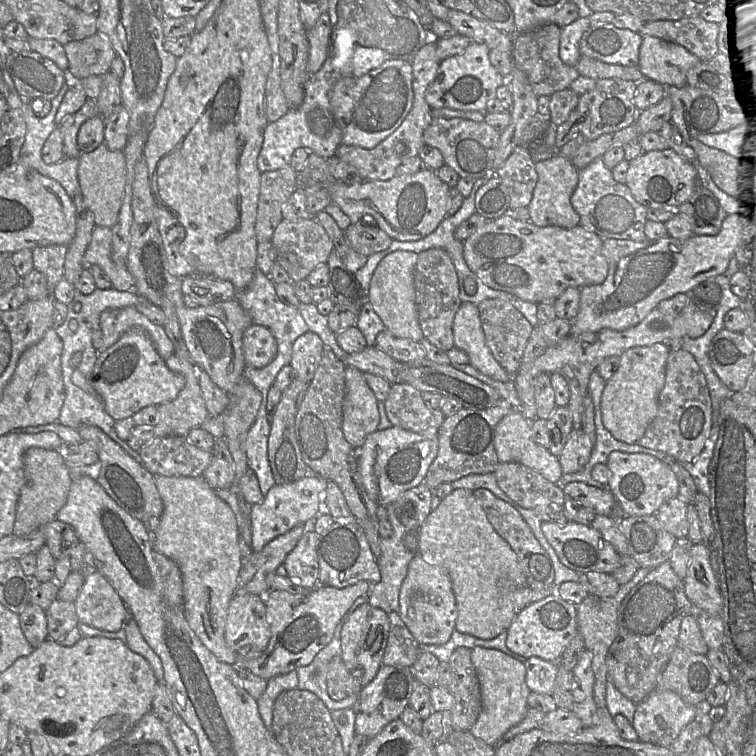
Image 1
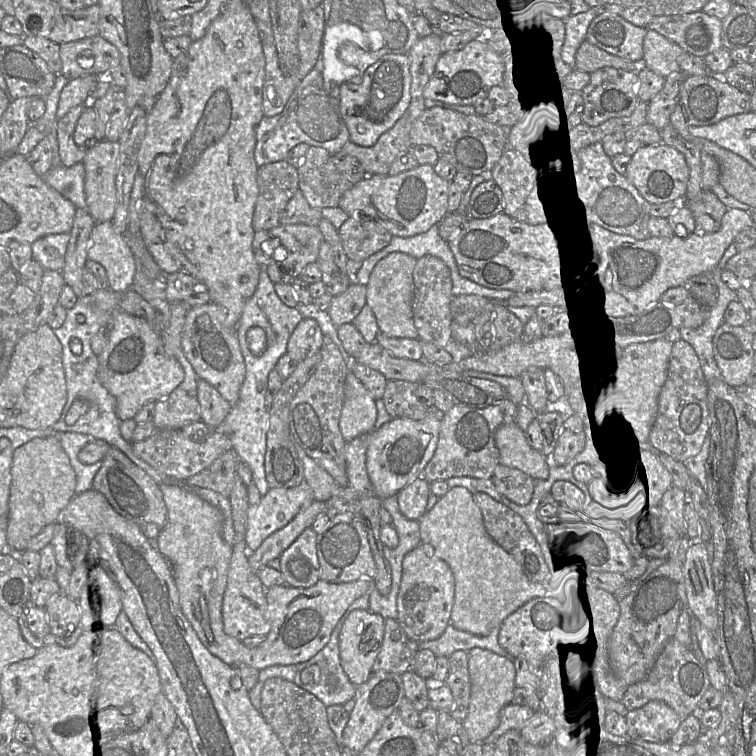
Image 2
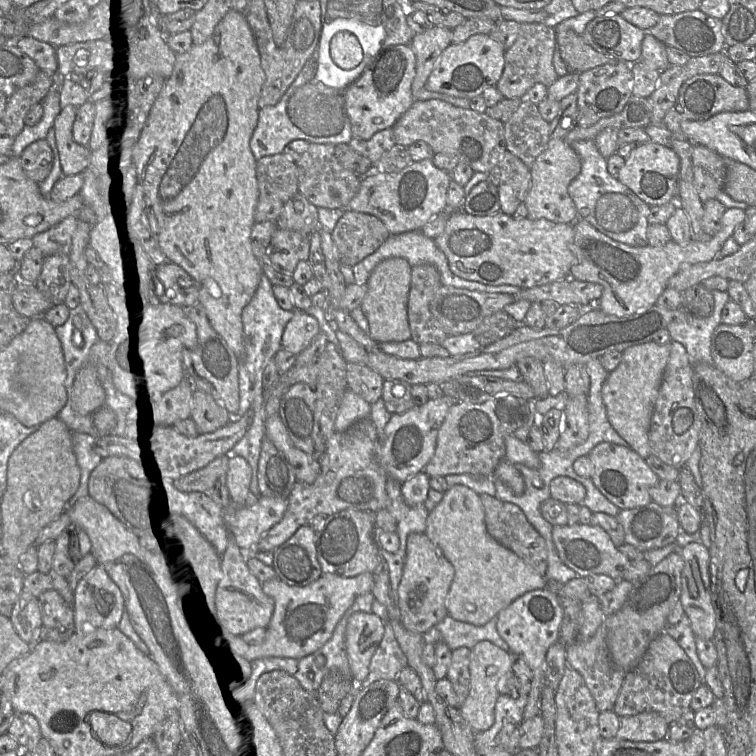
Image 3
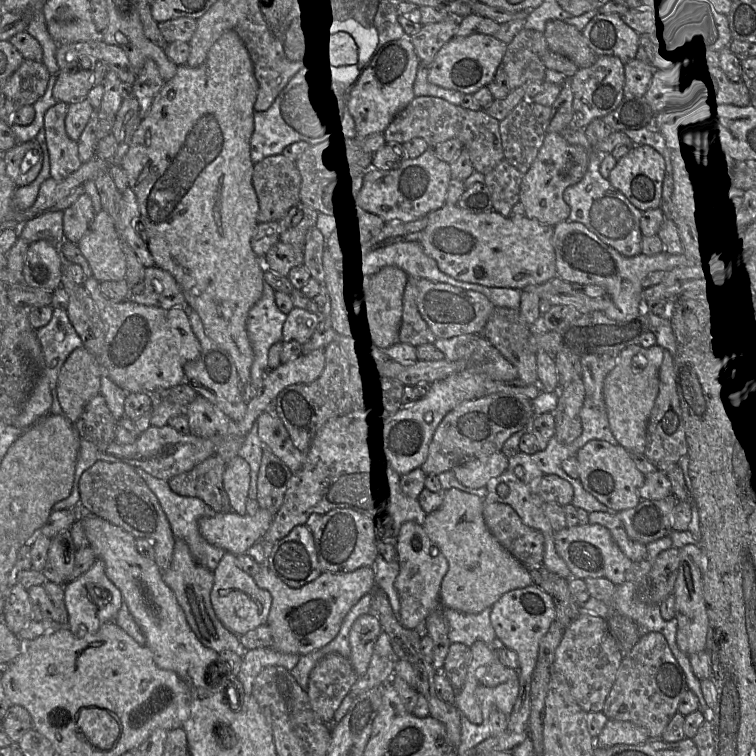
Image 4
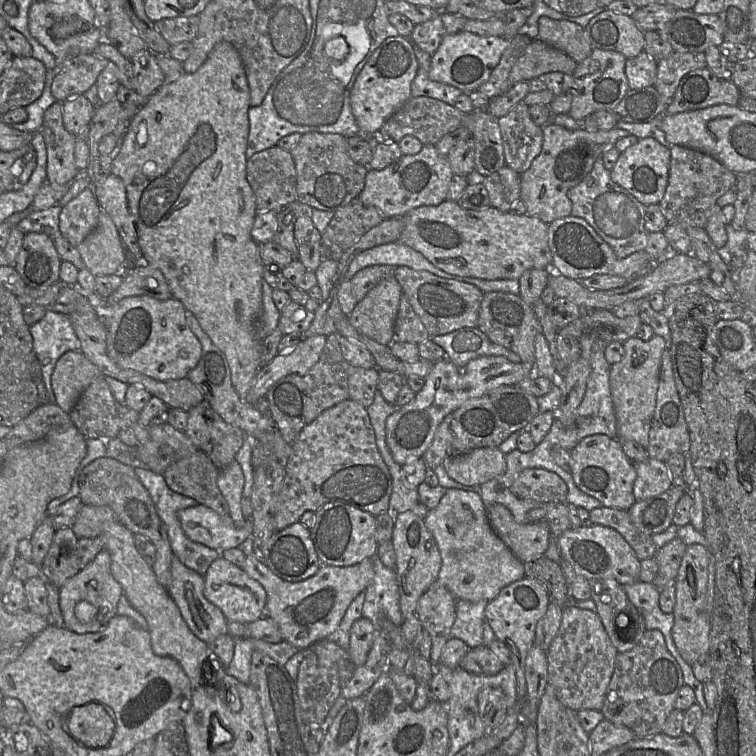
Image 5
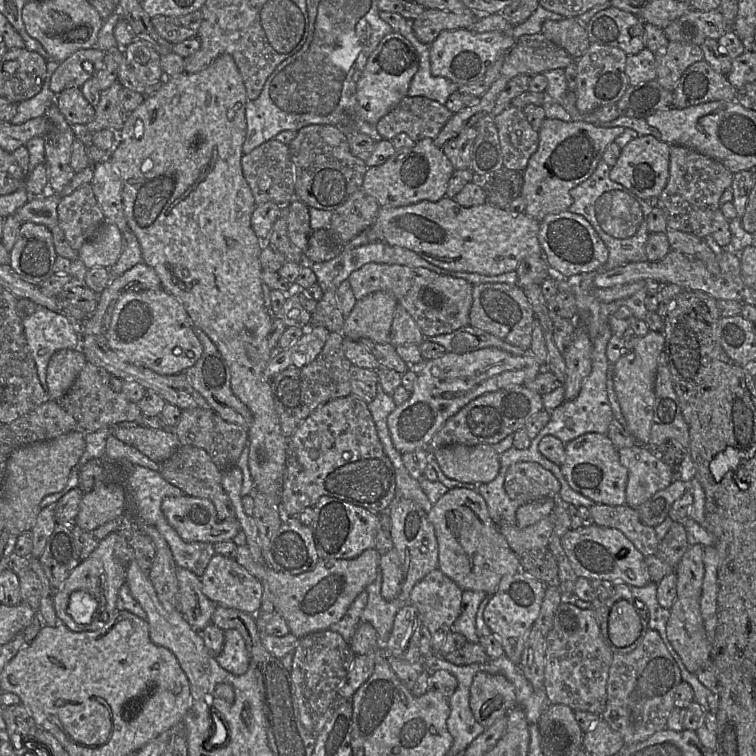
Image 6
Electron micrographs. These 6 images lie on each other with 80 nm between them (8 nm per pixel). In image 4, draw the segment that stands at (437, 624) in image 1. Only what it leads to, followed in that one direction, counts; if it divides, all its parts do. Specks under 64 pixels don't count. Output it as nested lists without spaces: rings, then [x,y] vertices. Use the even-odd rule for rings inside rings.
[[[405,522],[395,535],[399,574],[395,588],[400,601],[400,622],[410,630],[421,629],[426,617],[441,606],[440,588],[448,571],[448,562],[440,549],[430,540],[422,525]]]

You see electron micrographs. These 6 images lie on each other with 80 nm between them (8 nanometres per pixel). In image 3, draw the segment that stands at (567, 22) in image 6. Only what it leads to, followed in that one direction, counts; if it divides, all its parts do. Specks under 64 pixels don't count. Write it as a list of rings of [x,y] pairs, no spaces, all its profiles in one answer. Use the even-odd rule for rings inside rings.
[[[573,30],[556,31],[556,43],[567,68],[572,69],[574,73],[585,72],[618,61],[594,50],[581,35]]]

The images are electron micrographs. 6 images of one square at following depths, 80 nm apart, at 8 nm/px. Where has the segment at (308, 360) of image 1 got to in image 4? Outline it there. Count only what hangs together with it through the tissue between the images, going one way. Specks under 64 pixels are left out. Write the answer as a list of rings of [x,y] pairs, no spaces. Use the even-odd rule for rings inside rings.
[[[293,307],[283,324],[282,341],[295,340],[303,346],[313,335],[318,323],[317,314],[303,308]]]

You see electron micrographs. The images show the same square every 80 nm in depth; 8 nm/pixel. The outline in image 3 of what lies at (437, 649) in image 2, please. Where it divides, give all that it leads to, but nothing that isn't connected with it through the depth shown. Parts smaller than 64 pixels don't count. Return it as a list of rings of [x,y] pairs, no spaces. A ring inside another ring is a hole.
[[[447,615],[441,622],[422,634],[422,638],[425,644],[435,645],[444,642],[451,651],[460,647],[471,649],[480,641],[489,641],[503,651],[511,653],[497,632],[496,618],[483,626],[475,626]]]

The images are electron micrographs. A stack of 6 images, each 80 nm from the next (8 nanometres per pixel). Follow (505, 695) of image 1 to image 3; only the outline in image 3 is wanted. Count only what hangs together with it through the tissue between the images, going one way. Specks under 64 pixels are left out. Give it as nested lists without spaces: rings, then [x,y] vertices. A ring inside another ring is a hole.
[[[480,641],[471,648],[469,674],[469,693],[458,710],[474,732],[482,732],[491,728],[495,722],[494,710],[497,698],[501,694],[508,695],[506,682],[515,675],[510,654],[489,641]]]

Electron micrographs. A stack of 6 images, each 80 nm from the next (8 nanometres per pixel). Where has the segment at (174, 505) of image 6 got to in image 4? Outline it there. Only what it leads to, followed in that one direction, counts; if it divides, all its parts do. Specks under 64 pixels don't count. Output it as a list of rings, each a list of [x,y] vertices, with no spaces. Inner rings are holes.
[[[262,508],[253,515],[239,515],[230,511],[203,517],[199,520],[198,527],[207,542],[239,555],[246,553],[263,538],[273,518],[270,511]]]

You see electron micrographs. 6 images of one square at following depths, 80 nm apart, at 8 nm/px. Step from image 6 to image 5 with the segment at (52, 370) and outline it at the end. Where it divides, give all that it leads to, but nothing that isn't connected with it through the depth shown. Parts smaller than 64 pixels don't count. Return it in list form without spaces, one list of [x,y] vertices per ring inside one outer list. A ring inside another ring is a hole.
[[[81,350],[67,351],[57,360],[51,376],[56,404],[69,414],[82,392],[101,375]]]

